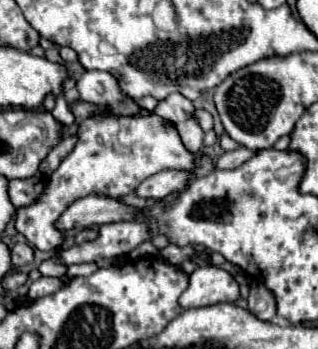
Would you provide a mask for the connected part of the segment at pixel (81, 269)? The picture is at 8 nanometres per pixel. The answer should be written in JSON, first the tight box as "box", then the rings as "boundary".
{"box":[67,264,97,278],"boundary":[[[75,264],[71,268],[67,268],[67,278],[75,278],[75,276],[89,276],[97,270],[97,264]]]}

